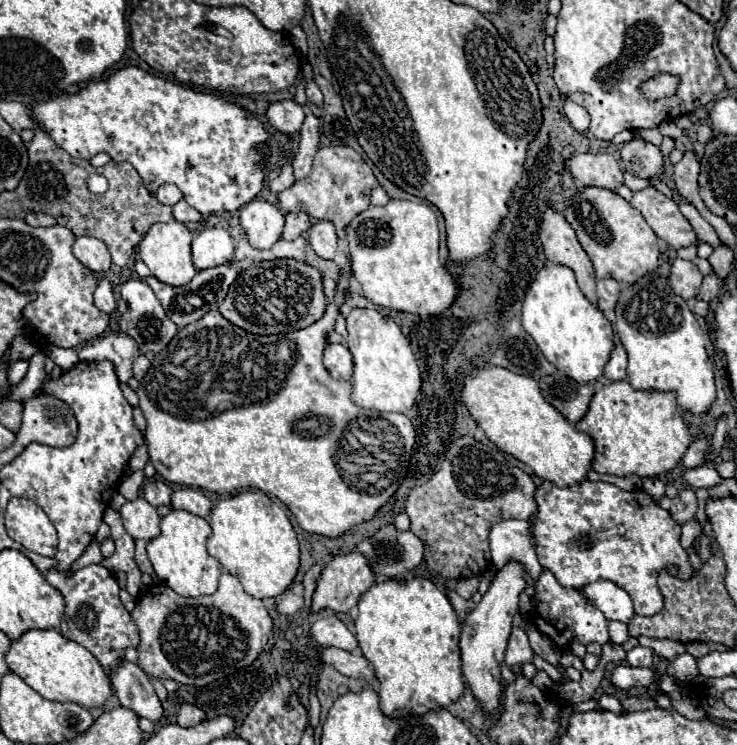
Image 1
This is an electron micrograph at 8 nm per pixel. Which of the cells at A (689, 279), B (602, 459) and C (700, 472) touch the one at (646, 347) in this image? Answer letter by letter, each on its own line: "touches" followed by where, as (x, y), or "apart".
A: touches (676, 293)
B: touches (657, 390)
C: apart

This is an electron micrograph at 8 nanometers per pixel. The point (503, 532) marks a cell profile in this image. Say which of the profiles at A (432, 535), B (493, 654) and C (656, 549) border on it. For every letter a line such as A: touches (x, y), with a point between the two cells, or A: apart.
A: touches (489, 533)
B: touches (515, 562)
C: touches (537, 557)

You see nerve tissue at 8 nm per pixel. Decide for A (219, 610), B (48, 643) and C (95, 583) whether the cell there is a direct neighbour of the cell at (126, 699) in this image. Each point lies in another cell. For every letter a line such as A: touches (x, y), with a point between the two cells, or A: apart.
A: touches (144, 671)
B: touches (111, 686)
C: touches (116, 668)

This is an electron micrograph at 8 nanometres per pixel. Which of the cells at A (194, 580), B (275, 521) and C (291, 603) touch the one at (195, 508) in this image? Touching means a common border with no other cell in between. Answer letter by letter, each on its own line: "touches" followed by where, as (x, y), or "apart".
A: touches (190, 512)
B: touches (210, 510)
C: apart

